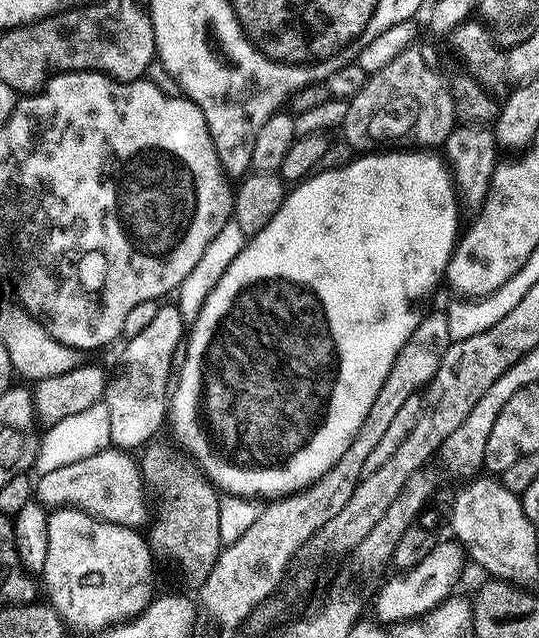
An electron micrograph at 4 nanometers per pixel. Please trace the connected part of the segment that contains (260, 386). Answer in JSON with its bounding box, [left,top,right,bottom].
[171,150,459,498]

